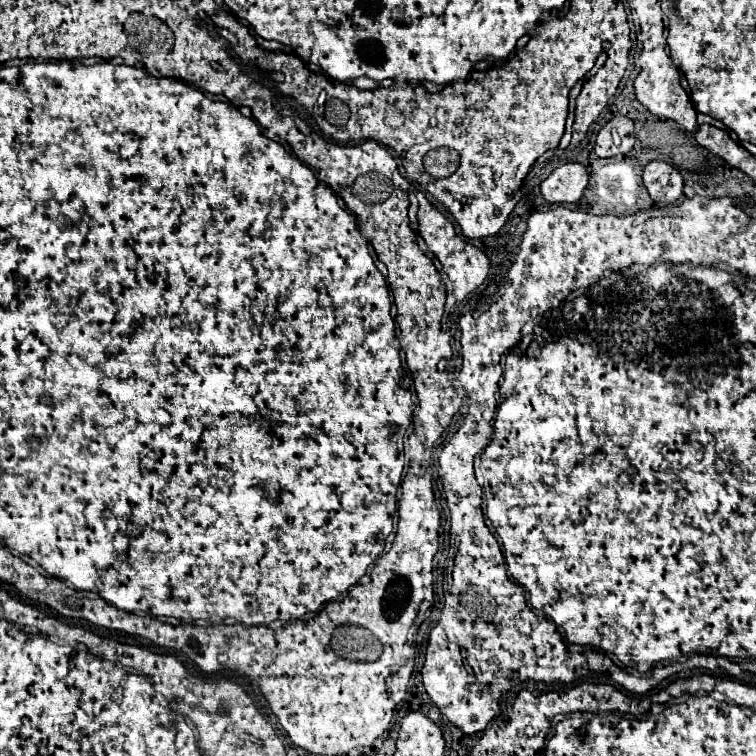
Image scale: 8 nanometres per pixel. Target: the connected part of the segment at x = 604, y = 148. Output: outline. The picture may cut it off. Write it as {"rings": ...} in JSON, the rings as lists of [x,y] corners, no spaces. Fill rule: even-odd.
{"rings":[[[627,116],[611,118],[597,134],[595,154],[601,158],[611,158],[617,154],[627,154],[635,144],[633,122]]]}

